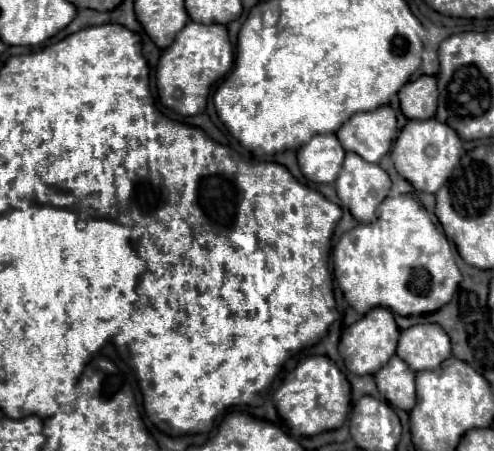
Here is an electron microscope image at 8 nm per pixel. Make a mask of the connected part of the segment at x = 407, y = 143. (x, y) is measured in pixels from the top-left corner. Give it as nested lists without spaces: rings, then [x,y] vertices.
[[[437,119],[410,120],[399,133],[391,149],[391,159],[401,177],[405,177],[417,191],[437,193],[441,185],[449,179],[451,171],[457,167],[463,153],[461,137]]]

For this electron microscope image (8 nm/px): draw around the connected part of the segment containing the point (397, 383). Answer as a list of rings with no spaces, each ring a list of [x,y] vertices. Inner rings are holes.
[[[397,355],[375,373],[375,383],[381,397],[393,407],[409,411],[415,405],[415,373]]]

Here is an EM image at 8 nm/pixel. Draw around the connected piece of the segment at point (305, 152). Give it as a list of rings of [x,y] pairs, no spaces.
[[[333,133],[315,135],[297,151],[297,161],[301,173],[307,181],[315,183],[315,190],[322,185],[335,189],[335,181],[343,167],[345,149]]]

